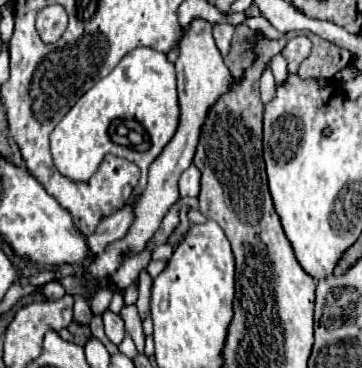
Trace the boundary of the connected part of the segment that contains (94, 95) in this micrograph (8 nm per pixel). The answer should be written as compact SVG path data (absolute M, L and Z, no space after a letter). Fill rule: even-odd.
M136 48L128 52L120 64L102 80L98 80L58 122L50 134L54 166L66 178L78 182L88 180L100 166L106 154L116 154L134 162L140 168L140 179L126 204L132 204L136 196L147 186L148 166L158 158L164 146L172 140L180 118L180 106L176 96L176 72L174 64L166 54L152 48ZM114 120L138 120L148 132L148 150L138 150L138 144L128 138L128 134L114 134L110 124Z

